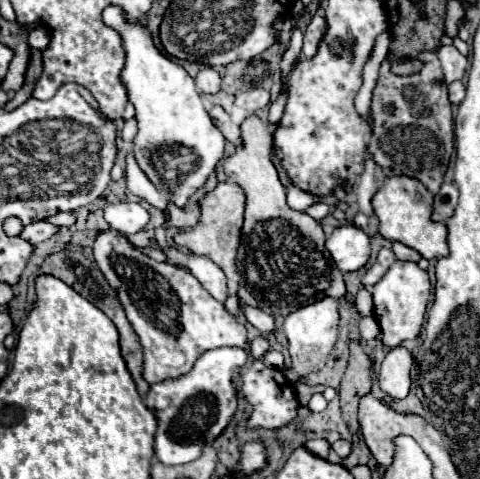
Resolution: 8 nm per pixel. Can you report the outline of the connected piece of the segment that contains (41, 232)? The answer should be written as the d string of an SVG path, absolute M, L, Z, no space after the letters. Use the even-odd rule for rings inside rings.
M37 221L37 223L29 223L29 225L25 225L23 231L19 233L19 237L25 239L25 241L29 241L29 243L39 243L39 241L49 239L55 231L57 231L55 225L51 225L51 223L43 223L43 221Z

